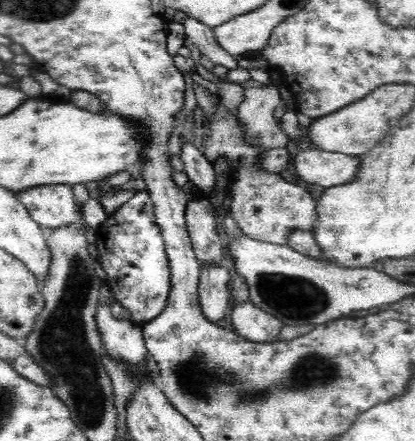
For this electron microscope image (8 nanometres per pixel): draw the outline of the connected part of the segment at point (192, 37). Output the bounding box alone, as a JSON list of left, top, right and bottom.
[182,16,239,70]

